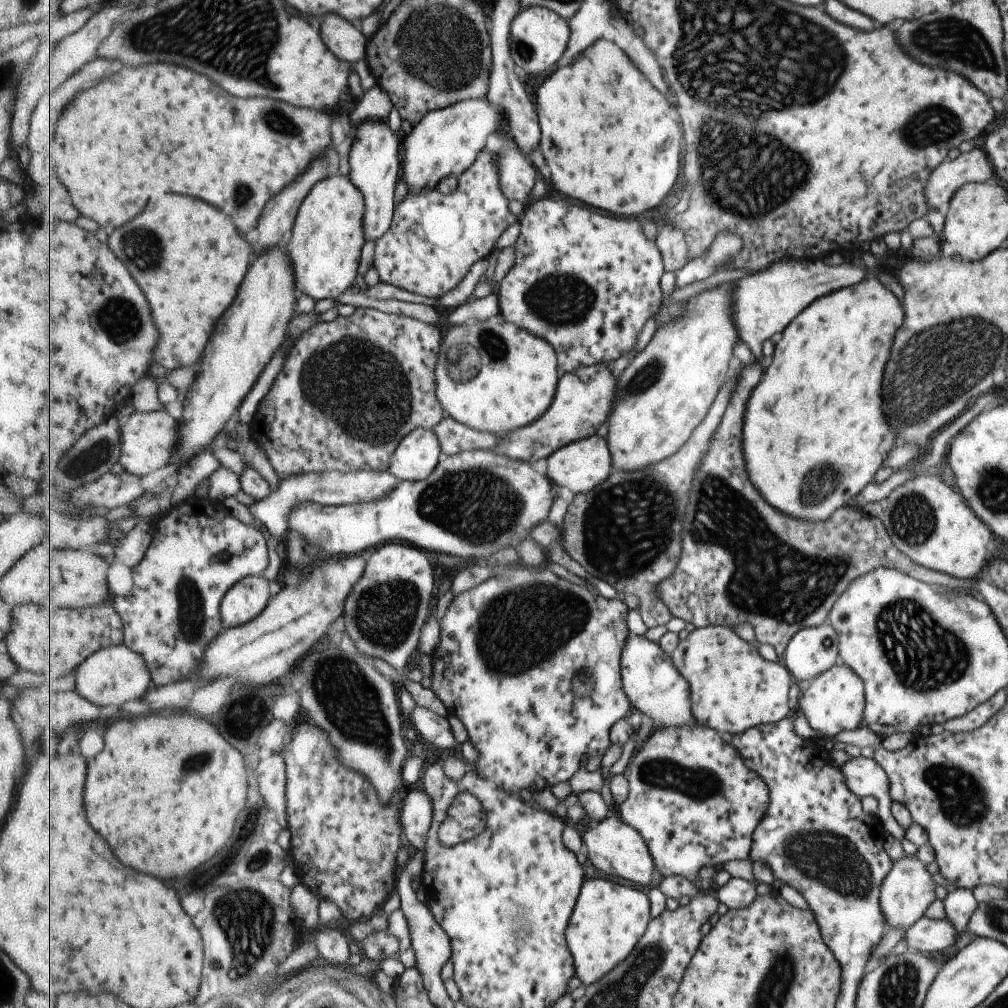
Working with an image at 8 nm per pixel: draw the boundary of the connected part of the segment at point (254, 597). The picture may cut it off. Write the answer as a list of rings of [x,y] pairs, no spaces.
[[[263,575],[240,580],[226,592],[222,600],[222,621],[225,628],[235,628],[257,618],[271,600],[271,582]]]

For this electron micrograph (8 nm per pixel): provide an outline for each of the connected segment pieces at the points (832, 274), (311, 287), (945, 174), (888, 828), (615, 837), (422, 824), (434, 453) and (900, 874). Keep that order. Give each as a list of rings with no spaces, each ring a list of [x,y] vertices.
[[[781,260],[759,273],[733,282],[734,319],[743,343],[755,358],[764,359],[761,346],[765,340],[781,334],[817,296],[861,283],[865,269],[863,264],[851,260],[842,261],[839,265],[826,265],[820,260]]]
[[[337,175],[327,177],[318,182],[305,198],[296,218],[294,229],[289,232],[284,246],[292,256],[298,292],[312,296],[316,301],[321,298],[339,298],[348,291],[355,278],[359,276],[359,262],[361,250],[365,246],[366,232],[364,229],[364,216],[366,213],[365,195],[358,186],[353,184],[350,175]]]
[[[972,145],[968,152],[959,153],[953,160],[941,161],[929,173],[924,183],[924,197],[928,204],[928,210],[938,208],[938,210],[944,211],[948,207],[949,199],[953,193],[965,183],[982,183],[992,179],[994,179],[994,172],[988,156],[981,148]]]
[[[861,755],[851,757],[841,768],[843,776],[846,777],[847,788],[860,799],[862,796],[873,796],[878,804],[876,816],[883,830],[895,840],[901,840],[905,830],[895,822],[890,813],[891,800],[886,772],[873,759],[866,759]]]
[[[617,812],[597,824],[591,823],[587,831],[582,834],[581,840],[588,858],[601,872],[629,880],[639,886],[649,886],[651,882],[655,882],[657,865],[651,856],[649,845],[636,828],[621,820]]]
[[[409,790],[402,804],[402,829],[410,845],[425,852],[434,819],[434,802],[425,790]]]
[[[415,429],[394,452],[389,472],[401,481],[429,478],[443,457],[442,444],[434,429]]]
[[[904,856],[892,863],[890,871],[887,872],[885,878],[881,881],[878,892],[878,905],[884,916],[887,929],[901,929],[905,932],[914,922],[924,916],[927,906],[936,899],[933,892],[935,883],[931,880],[930,875],[925,870],[925,865],[915,857]]]

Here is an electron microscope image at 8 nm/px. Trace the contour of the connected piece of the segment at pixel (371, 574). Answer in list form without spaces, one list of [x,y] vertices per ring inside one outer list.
[[[399,541],[378,547],[370,556],[367,562],[367,576],[355,586],[351,600],[347,600],[344,626],[347,626],[347,634],[361,654],[369,658],[381,658],[397,672],[401,672],[403,668],[407,668],[413,652],[419,648],[421,630],[433,614],[435,569],[438,565],[427,550]]]

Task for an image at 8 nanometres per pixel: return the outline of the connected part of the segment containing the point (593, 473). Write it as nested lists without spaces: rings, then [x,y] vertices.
[[[598,435],[561,447],[548,458],[547,462],[549,480],[559,487],[567,487],[575,495],[593,490],[599,483],[606,481],[613,470],[614,460],[608,440]]]

